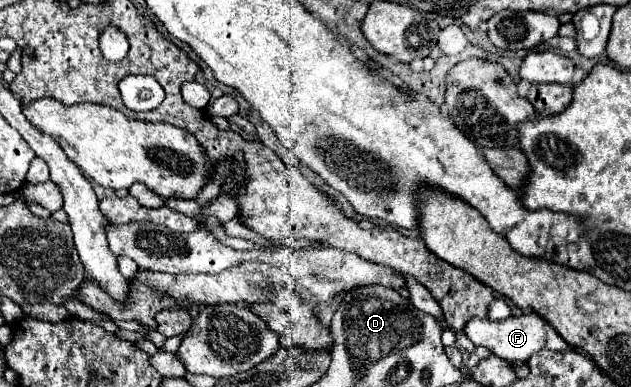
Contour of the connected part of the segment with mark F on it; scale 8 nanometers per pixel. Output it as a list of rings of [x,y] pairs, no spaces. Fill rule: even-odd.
[[[536,312],[522,314],[522,316],[510,316],[506,320],[490,320],[486,318],[470,318],[464,326],[464,334],[474,342],[474,346],[484,346],[498,358],[506,362],[526,362],[532,354],[536,354],[542,348],[548,350],[572,350],[572,346]]]

